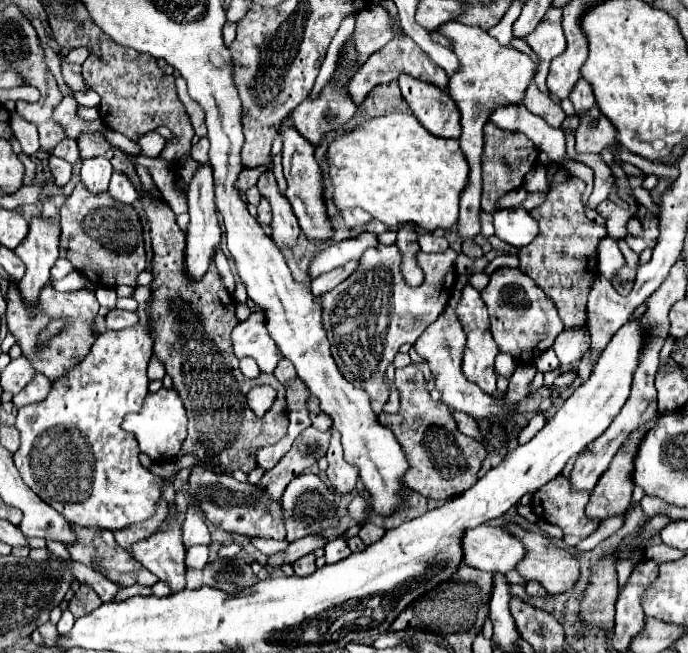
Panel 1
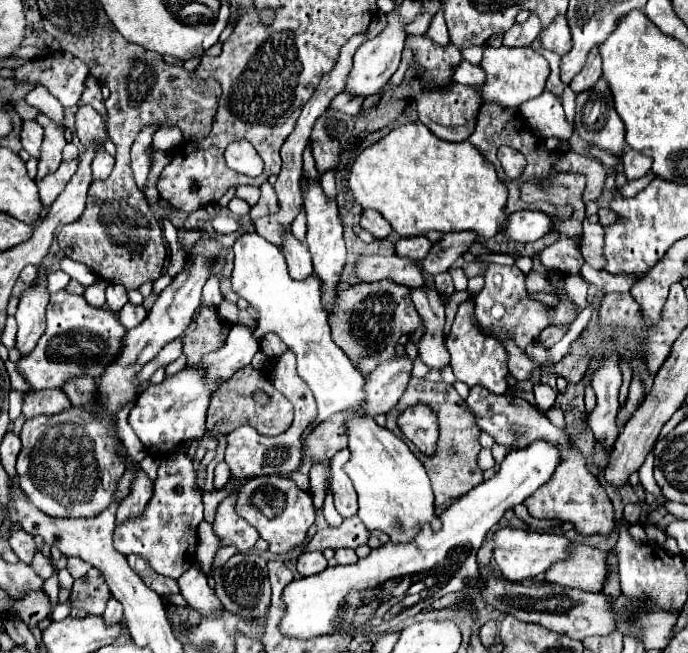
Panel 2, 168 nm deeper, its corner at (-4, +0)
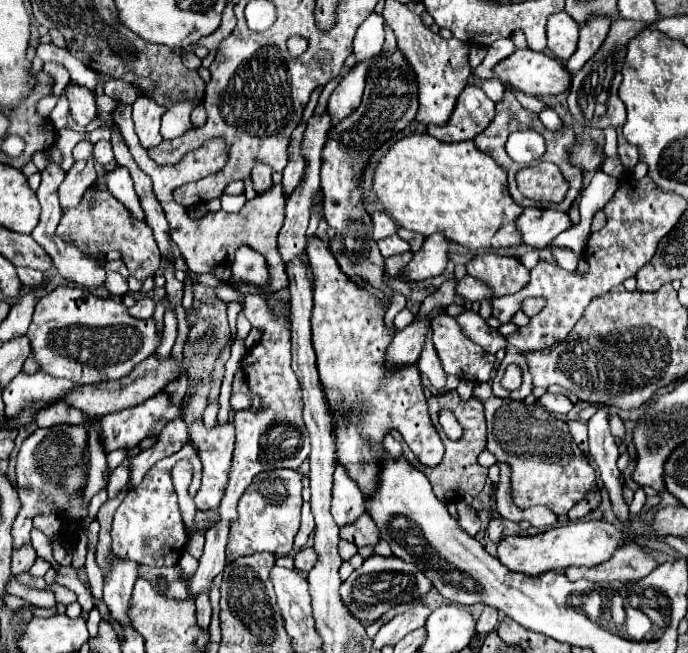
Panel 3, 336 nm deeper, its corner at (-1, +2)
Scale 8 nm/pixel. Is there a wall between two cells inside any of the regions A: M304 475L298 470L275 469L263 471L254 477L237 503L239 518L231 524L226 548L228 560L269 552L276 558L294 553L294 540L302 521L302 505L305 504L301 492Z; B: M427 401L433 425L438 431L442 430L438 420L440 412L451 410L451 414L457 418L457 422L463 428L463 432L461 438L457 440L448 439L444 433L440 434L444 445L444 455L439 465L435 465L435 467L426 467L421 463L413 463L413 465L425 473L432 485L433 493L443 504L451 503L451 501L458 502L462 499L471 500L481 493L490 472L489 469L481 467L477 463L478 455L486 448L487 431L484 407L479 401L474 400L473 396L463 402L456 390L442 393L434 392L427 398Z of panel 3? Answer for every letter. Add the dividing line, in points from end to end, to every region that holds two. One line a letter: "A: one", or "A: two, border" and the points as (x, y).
A: one
B: one

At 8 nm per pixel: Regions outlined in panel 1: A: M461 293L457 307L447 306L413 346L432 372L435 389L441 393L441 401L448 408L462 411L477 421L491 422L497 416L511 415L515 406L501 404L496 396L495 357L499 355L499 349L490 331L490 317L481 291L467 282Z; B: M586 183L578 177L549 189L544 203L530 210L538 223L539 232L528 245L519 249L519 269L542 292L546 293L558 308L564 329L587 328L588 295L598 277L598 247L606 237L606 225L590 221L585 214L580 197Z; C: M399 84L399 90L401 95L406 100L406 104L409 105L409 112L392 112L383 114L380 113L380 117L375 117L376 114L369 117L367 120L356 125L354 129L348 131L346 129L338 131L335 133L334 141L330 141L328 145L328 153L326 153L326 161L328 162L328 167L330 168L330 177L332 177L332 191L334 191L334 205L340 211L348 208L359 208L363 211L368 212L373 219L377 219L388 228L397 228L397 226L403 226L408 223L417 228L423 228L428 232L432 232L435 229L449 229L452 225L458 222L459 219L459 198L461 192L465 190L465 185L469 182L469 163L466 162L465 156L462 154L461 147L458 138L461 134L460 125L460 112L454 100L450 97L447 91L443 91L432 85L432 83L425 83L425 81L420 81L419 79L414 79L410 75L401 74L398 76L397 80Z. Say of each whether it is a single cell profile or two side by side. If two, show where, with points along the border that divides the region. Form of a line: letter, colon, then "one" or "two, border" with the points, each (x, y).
A: two, border (455, 308), (454, 314), (466, 336), (460, 363), (462, 373), (484, 391), (495, 395)
B: one
C: two, border (410, 110), (415, 118), (430, 132), (437, 136), (457, 139)

